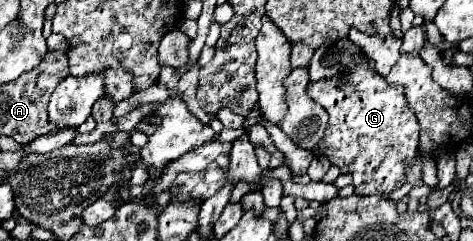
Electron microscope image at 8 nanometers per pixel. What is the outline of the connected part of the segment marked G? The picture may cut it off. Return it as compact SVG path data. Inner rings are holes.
M361 57L349 73L307 85L309 97L329 113L329 123L317 145L317 153L325 155L341 173L353 177L355 195L359 197L399 189L405 183L407 163L417 155L419 145L419 123L405 99L405 89L401 85L389 85L367 63Z

